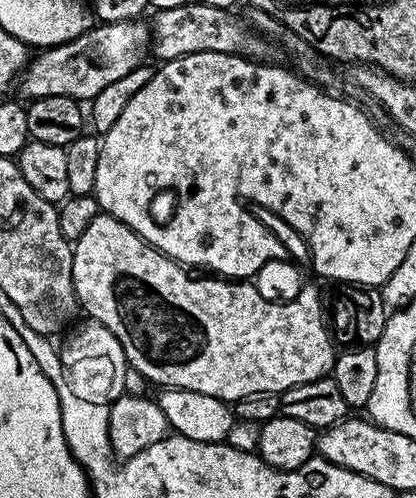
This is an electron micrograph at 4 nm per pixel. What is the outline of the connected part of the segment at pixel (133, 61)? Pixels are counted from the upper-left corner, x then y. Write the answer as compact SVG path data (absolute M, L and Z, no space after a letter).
M147 21L100 22L72 42L41 49L37 53L40 55L37 58L35 55L25 65L18 90L20 86L28 100L42 96L66 96L75 98L81 104L91 103L98 92L106 88L106 84L114 84L114 80L122 80L122 76L141 69L140 61L150 54L150 41L151 31Z

